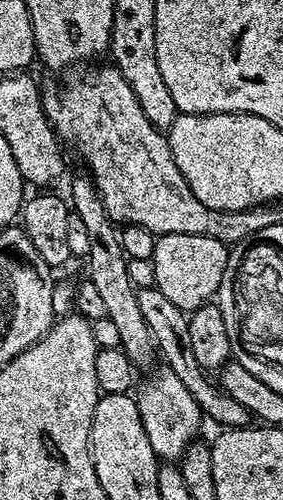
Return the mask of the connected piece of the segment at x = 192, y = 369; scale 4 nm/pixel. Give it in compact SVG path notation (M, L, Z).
M148 287L149 289L138 288L136 290L139 312L143 314L143 323L147 323L152 340L155 342L156 350L162 353L163 364L171 371L175 371L175 375L179 375L179 379L183 379L183 387L187 387L187 391L191 391L191 395L195 395L195 403L199 403L202 414L206 418L209 417L213 421L218 421L221 427L245 427L250 424L251 414L243 407L243 403L237 403L230 393L225 392L224 388L212 385L208 381L206 370L199 367L199 363L195 363L195 351L191 351L191 335L189 334L189 319L186 310L175 307L175 303L171 303L171 299L167 299L167 295L163 295L163 291L159 291L156 287Z

